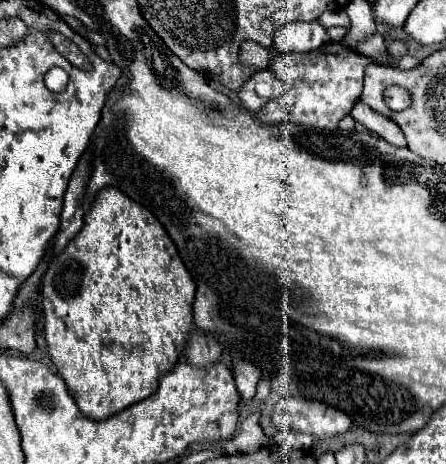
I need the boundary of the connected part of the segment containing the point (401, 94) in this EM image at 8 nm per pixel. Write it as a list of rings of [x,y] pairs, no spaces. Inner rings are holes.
[[[390,88],[388,100],[392,100],[390,104],[394,110],[404,110],[410,104],[410,96],[406,94],[406,90],[398,90],[398,88]]]

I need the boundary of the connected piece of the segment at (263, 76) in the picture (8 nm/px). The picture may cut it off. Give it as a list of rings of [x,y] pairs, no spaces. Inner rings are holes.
[[[259,70],[244,84],[240,90],[242,106],[246,106],[250,112],[259,111],[269,100],[280,97],[286,89],[285,84],[278,80],[268,70]],[[261,100],[261,101],[260,101]]]

